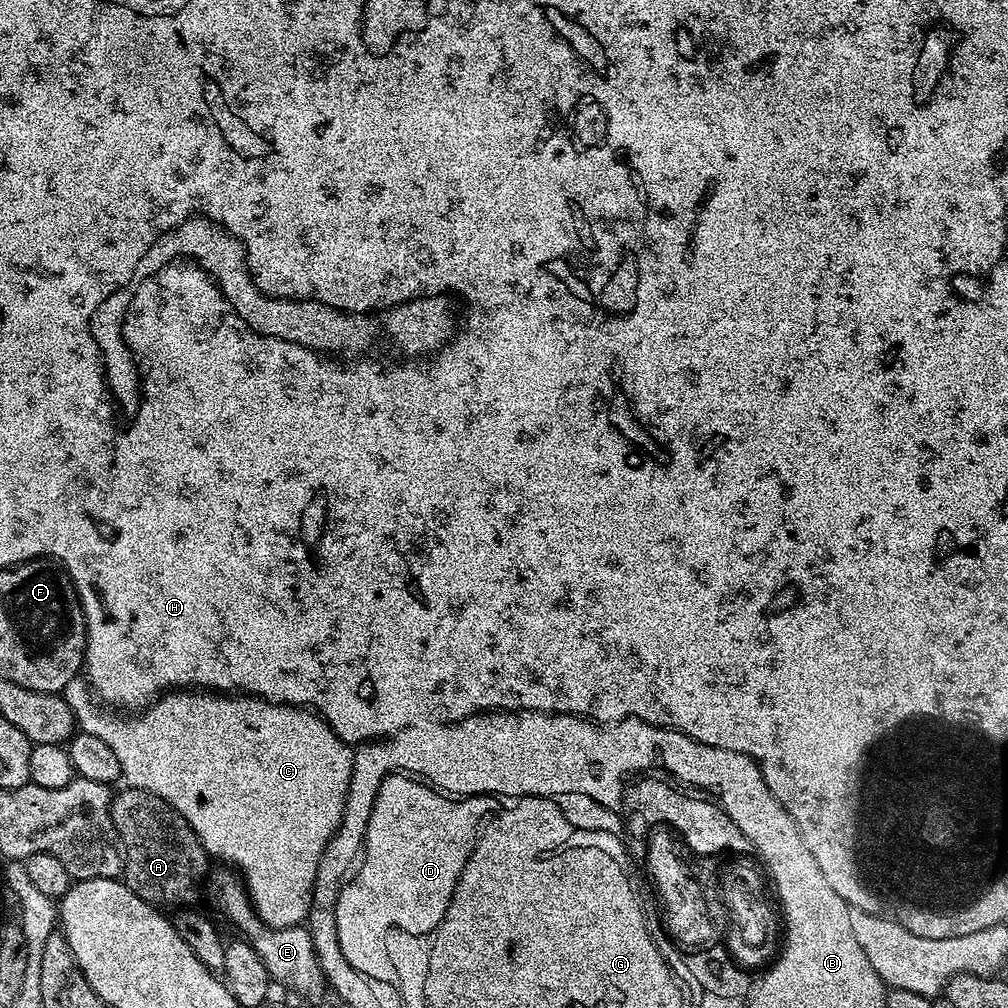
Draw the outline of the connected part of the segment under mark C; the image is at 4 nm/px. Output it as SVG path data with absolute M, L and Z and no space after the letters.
M77 678L68 683L63 690L63 698L76 716L79 731L94 734L94 738L102 738L110 750L118 758L120 775L123 783L130 788L148 791L157 795L174 808L186 820L194 834L202 842L209 857L220 859L238 869L247 889L256 913L272 928L294 928L303 925L308 919L308 911L312 905L312 887L318 870L318 858L322 858L322 850L330 842L330 838L338 830L342 822L343 807L346 806L346 794L350 790L350 774L352 773L353 745L343 744L334 734L334 730L324 721L323 716L294 704L274 704L270 700L261 700L258 696L247 694L221 694L215 690L169 690L159 697L151 706L139 714L132 714L129 720L119 720L116 716L104 716L105 709L94 699L94 693L84 678Z

